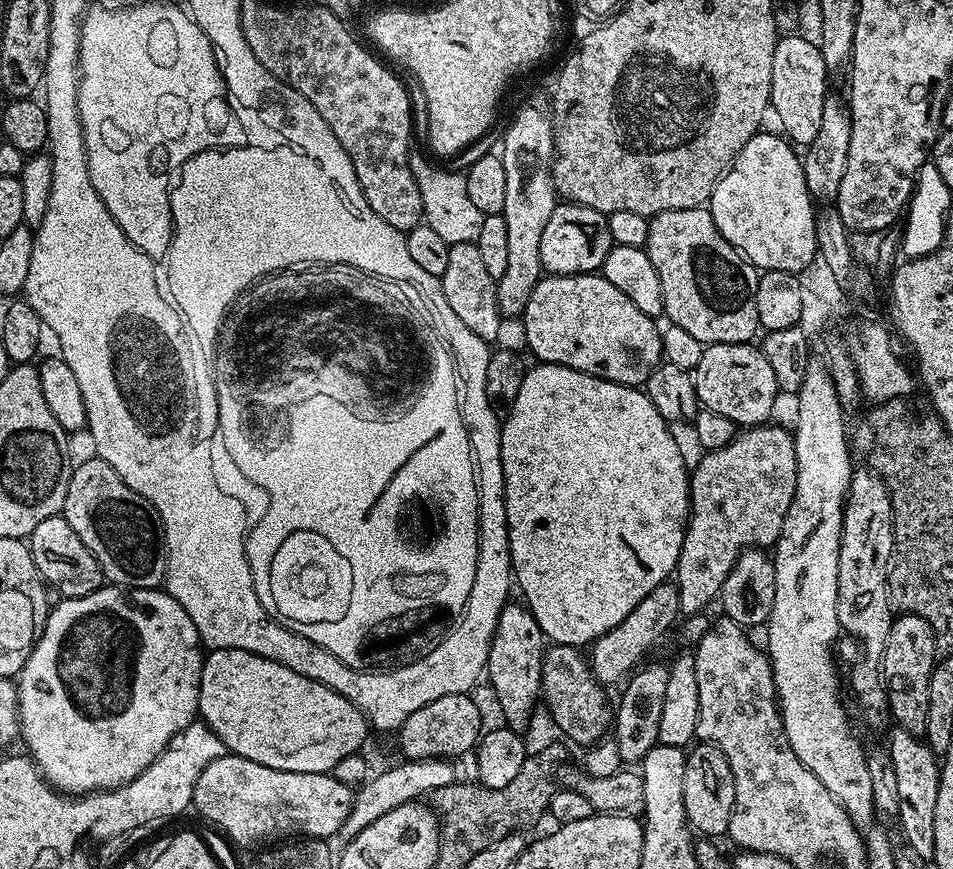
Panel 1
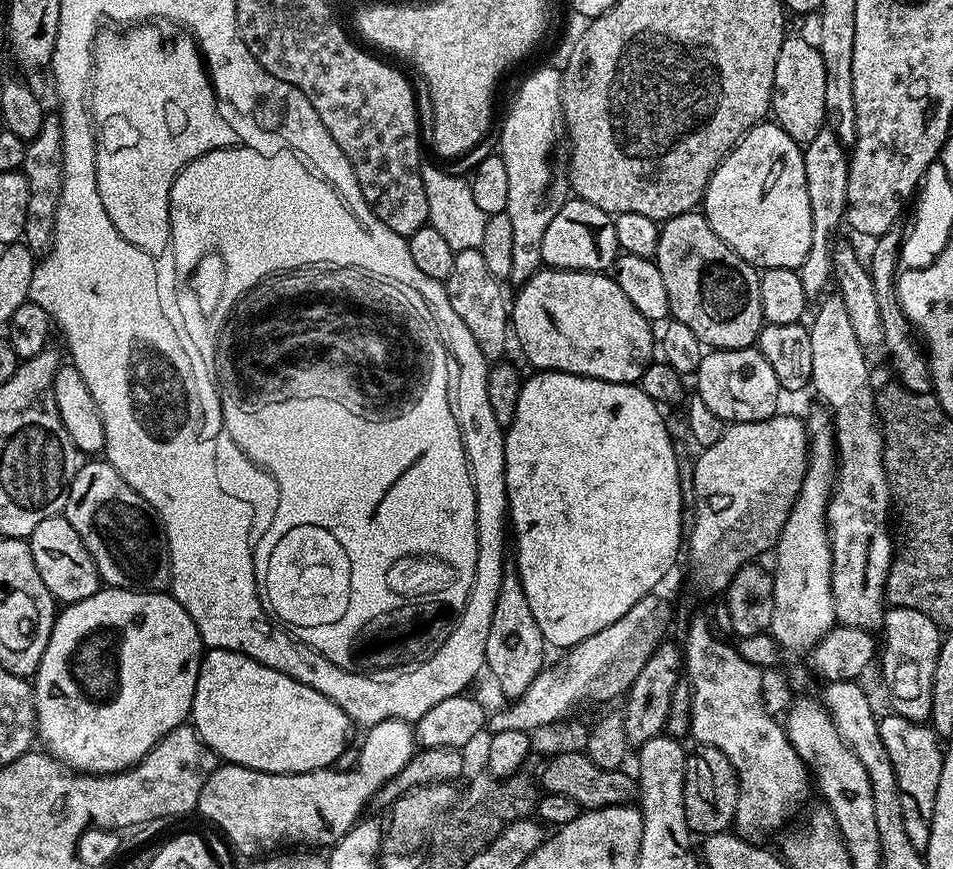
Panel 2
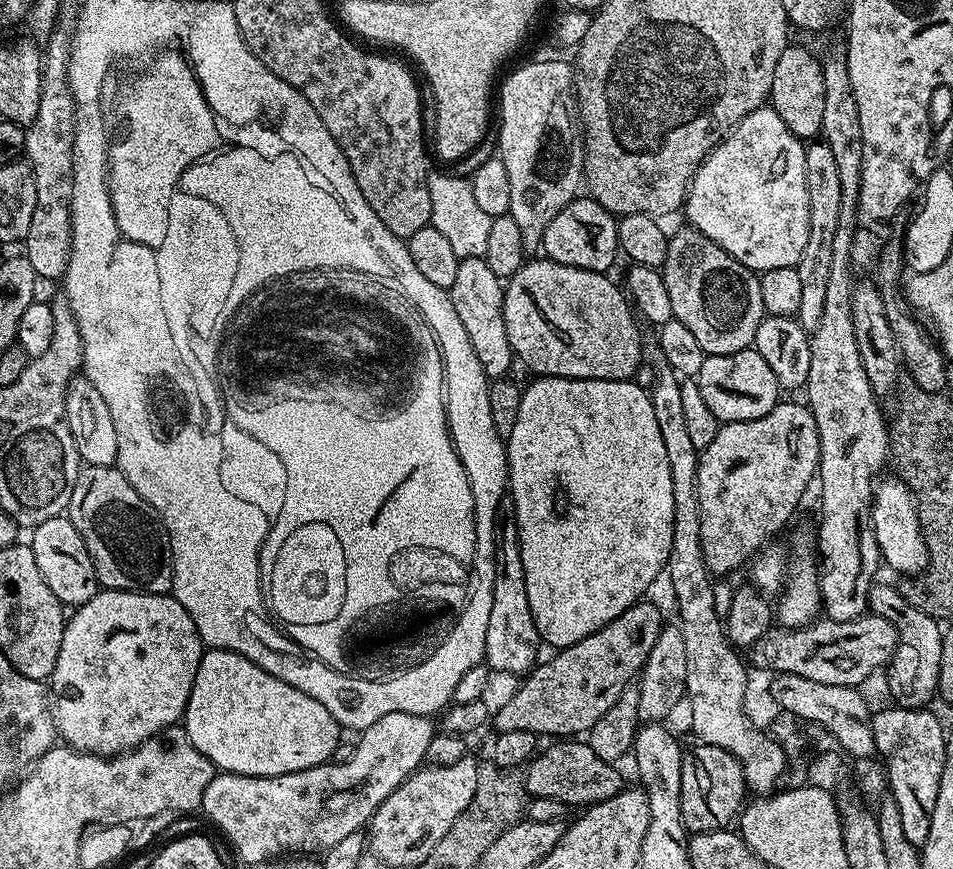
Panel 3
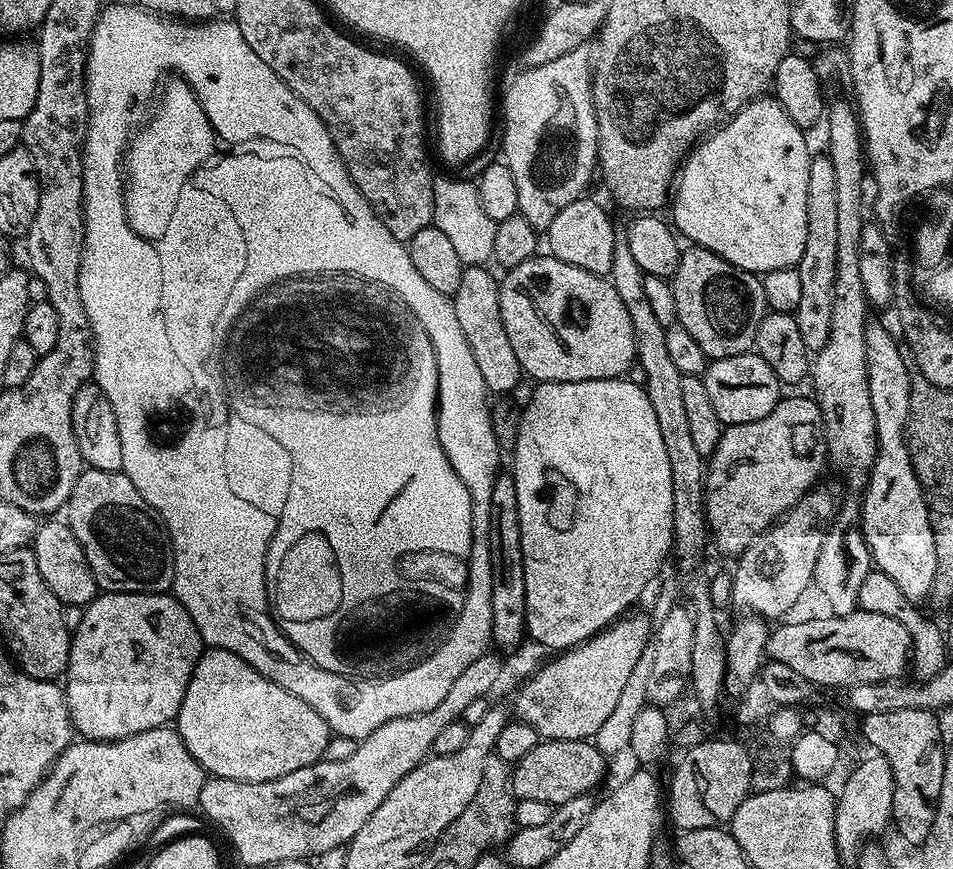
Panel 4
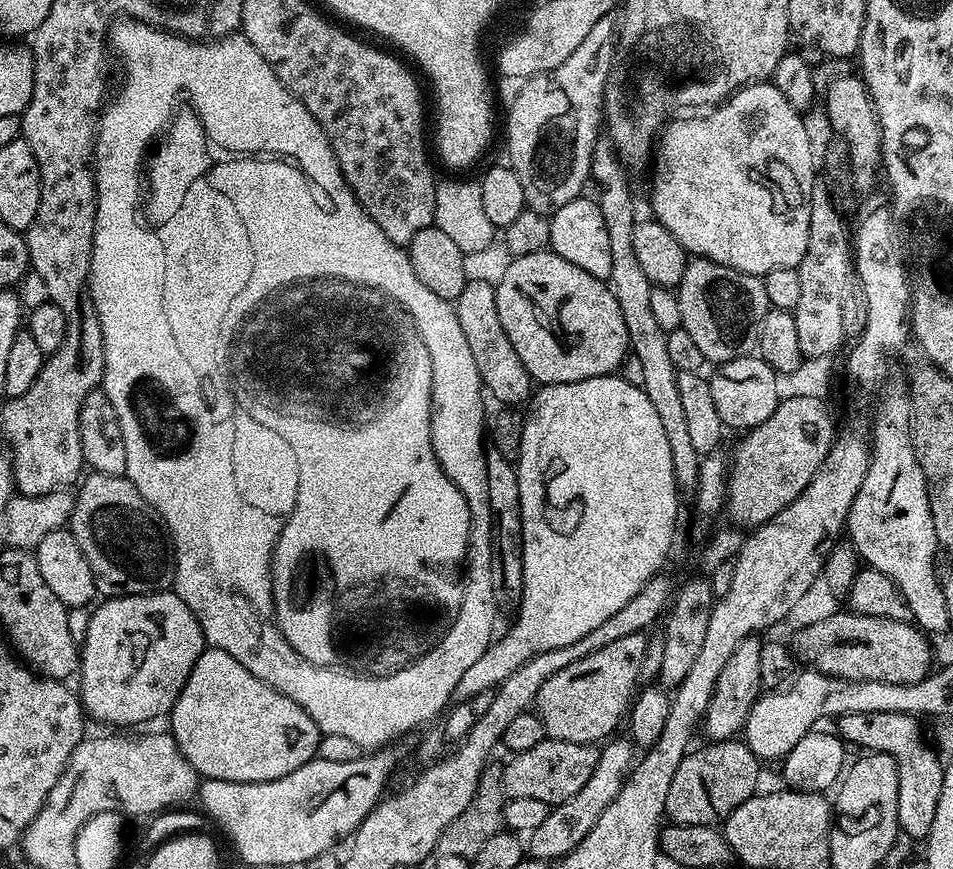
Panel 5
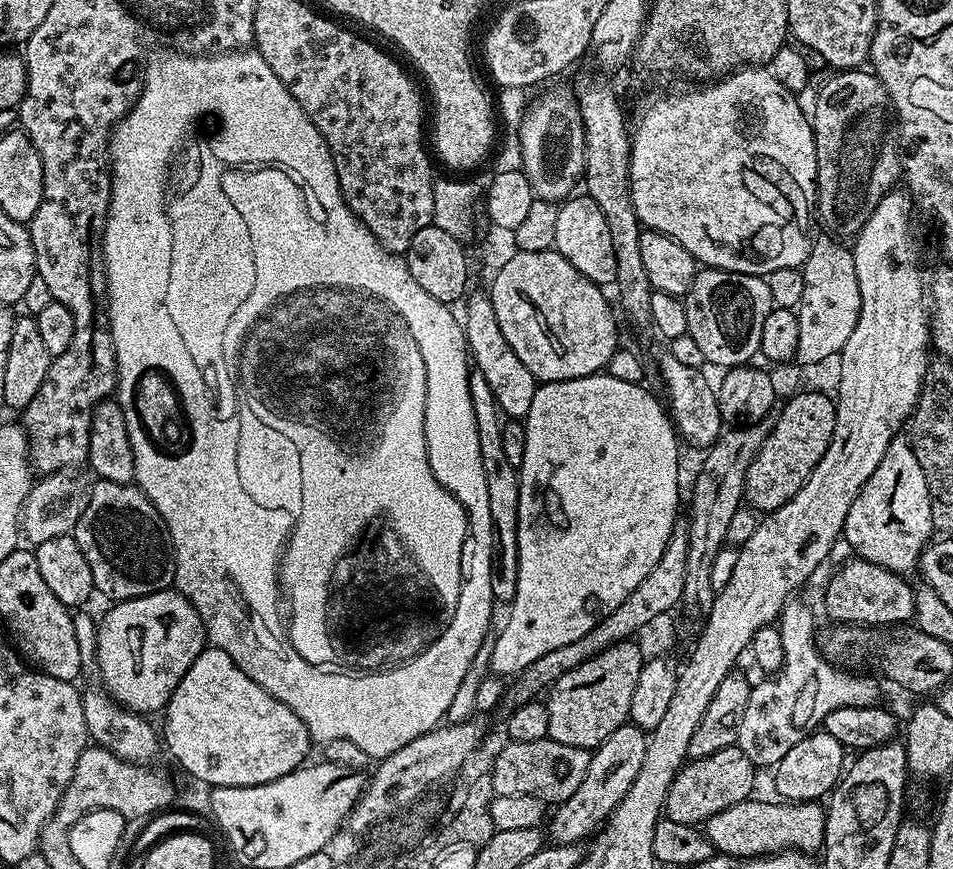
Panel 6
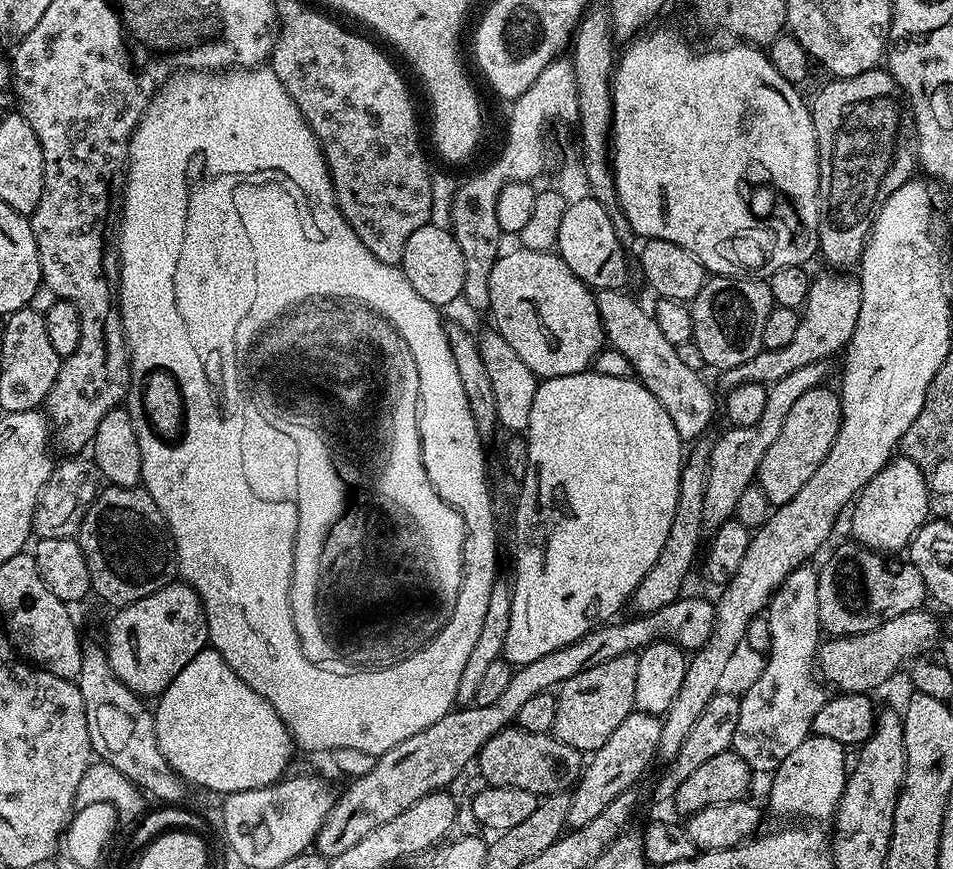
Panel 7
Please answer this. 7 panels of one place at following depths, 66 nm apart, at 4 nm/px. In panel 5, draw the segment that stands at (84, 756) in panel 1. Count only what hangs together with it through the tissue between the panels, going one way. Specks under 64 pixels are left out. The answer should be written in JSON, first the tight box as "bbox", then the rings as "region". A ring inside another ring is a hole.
{"bbox":[78,590,206,730],"region":[[[172,590],[147,592],[144,596],[114,596],[100,603],[91,609],[86,638],[78,648],[78,697],[83,711],[104,724],[117,724],[120,730],[128,730],[131,724],[144,724],[155,716],[167,717],[206,647],[195,614]]]}

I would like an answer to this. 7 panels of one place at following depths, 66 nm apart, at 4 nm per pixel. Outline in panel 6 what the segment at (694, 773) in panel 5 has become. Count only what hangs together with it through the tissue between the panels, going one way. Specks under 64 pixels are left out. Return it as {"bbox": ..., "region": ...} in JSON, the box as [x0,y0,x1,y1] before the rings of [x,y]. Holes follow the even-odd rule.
{"bbox":[664,746,757,826],"region":[[[739,746],[723,748],[697,760],[689,759],[666,794],[664,812],[667,819],[693,826],[703,825],[714,814],[749,799],[753,795],[752,787],[756,784],[756,772],[757,765],[746,758]]]}

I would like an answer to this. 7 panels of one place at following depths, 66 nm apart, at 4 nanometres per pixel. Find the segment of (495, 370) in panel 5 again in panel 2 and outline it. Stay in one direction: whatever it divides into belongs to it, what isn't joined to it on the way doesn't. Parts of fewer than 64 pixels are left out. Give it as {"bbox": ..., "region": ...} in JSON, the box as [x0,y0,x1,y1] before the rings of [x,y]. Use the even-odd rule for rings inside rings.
{"bbox":[444,248,510,362],"region":[[[478,248],[456,253],[454,266],[450,269],[448,279],[444,281],[450,307],[454,314],[458,314],[458,318],[462,318],[462,322],[466,322],[470,334],[474,334],[478,347],[489,362],[503,361],[508,340],[510,344],[510,304],[507,299],[504,301],[504,287],[501,280],[490,274]]]}

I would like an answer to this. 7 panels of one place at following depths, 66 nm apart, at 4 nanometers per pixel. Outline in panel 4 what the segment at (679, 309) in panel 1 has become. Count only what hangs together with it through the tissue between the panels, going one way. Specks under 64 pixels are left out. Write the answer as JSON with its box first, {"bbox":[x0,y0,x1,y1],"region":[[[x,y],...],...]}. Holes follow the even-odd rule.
{"bbox":[670,246,766,358],"region":[[[688,246],[680,253],[678,270],[670,283],[678,306],[678,323],[690,330],[694,342],[709,358],[737,356],[755,345],[756,331],[766,311],[762,279],[757,273],[742,270],[705,248]]]}

